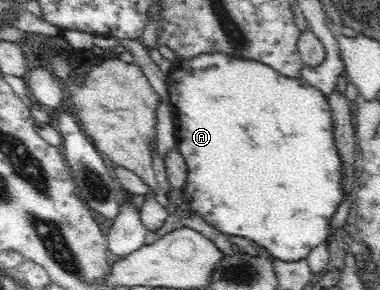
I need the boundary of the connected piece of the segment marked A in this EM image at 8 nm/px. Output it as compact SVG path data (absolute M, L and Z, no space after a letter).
M218 52L200 54L188 61L182 59L180 62L172 63L172 67L168 67L167 79L164 79L164 91L168 91L168 103L172 107L172 113L175 113L177 147L187 163L188 181L184 187L184 197L180 199L182 202L179 203L187 217L197 215L226 235L252 239L261 245L263 251L267 250L271 255L286 262L306 259L312 249L324 244L330 235L328 233L330 217L336 213L336 207L344 197L342 161L335 142L335 123L327 99L328 94L310 85L301 77L289 78L264 63L236 59L230 54Z

